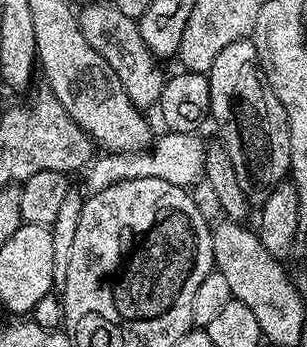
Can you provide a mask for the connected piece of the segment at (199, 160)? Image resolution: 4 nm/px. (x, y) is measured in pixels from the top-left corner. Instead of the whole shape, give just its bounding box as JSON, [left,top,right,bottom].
[86,131,205,193]

